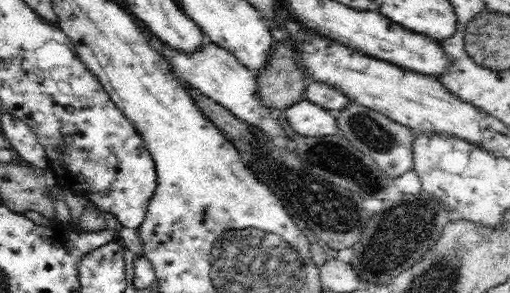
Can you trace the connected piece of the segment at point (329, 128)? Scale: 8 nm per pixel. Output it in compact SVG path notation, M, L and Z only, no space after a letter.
M304 98L282 111L288 123L303 136L337 134L337 116Z

